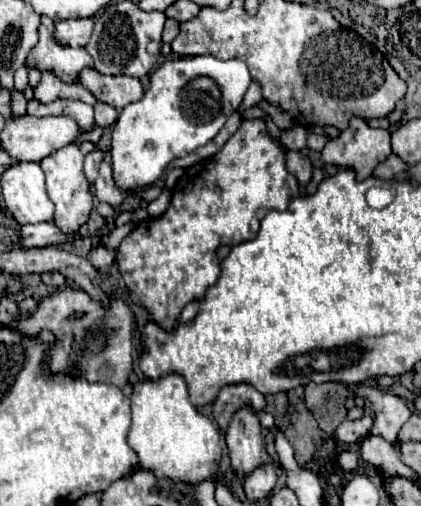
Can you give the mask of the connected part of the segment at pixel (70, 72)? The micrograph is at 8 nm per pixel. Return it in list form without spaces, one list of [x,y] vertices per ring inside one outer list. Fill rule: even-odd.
[[[41,16],[39,44],[29,52],[25,66],[37,68],[39,72],[53,72],[63,82],[77,84],[79,72],[83,68],[93,68],[93,60],[85,48],[61,46],[55,40],[55,22],[47,16]]]

